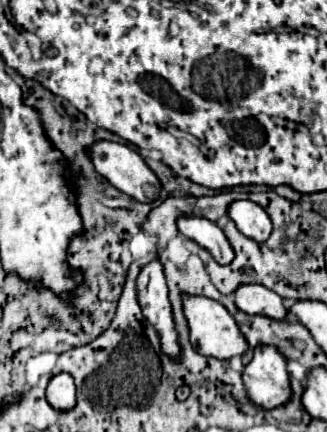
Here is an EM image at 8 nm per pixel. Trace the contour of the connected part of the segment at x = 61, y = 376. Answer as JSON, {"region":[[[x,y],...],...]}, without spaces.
{"region":[[[58,373],[46,387],[46,399],[54,409],[70,409],[76,403],[74,379],[68,373]]]}

